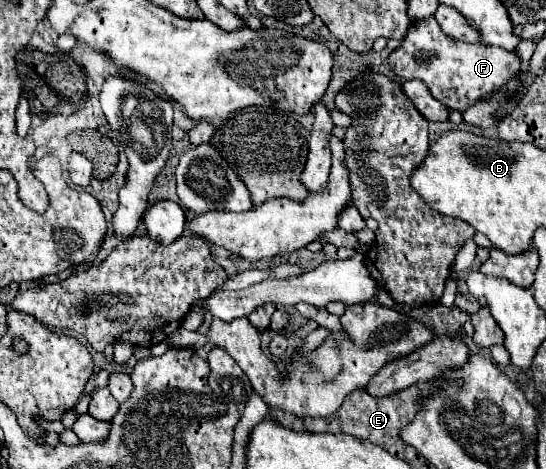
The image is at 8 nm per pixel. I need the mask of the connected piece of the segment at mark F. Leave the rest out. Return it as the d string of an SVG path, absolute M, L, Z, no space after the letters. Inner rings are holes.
M435 17L413 21L401 47L391 53L389 63L397 75L405 79L425 81L435 99L439 99L449 109L459 111L465 111L477 99L491 95L497 87L505 85L521 67L519 57L501 47L469 45L445 35Z

